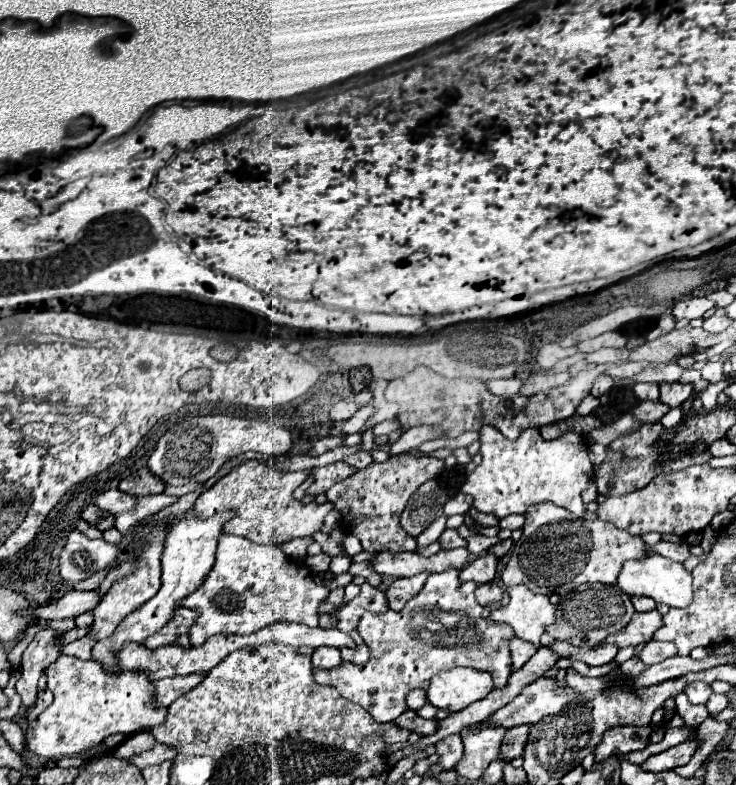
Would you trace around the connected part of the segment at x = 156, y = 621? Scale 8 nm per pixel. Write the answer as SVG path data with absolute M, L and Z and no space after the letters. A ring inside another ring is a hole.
M220 512L208 520L200 520L200 518L192 516L192 518L180 520L178 524L172 526L172 530L166 536L166 544L164 544L164 552L162 552L162 588L158 590L158 594L154 598L150 598L150 602L146 602L146 606L142 606L142 608L134 610L134 614L126 616L110 638L98 640L96 646L92 648L92 658L98 660L104 666L104 670L118 674L120 672L118 652L122 650L122 646L128 642L144 644L148 636L152 636L154 632L158 632L162 626L166 626L170 622L180 600L186 598L188 594L196 592L204 584L208 572L214 566L216 540L222 532L224 522L230 516L232 516L232 512Z

